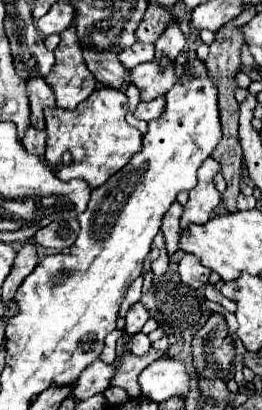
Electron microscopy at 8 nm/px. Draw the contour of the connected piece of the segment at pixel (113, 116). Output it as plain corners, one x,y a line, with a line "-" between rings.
100,88
90,94
90,98
74,110
64,108
50,108
50,112
44,112
46,116
46,154
44,158
50,164
58,164
60,156
64,152
70,152
74,162
70,166
64,166
58,174
60,180
68,182
72,178
86,180
92,188
102,186
112,174
116,174
122,166
130,162
130,158
142,148
142,134
138,128
132,128
126,122
126,94
116,88

